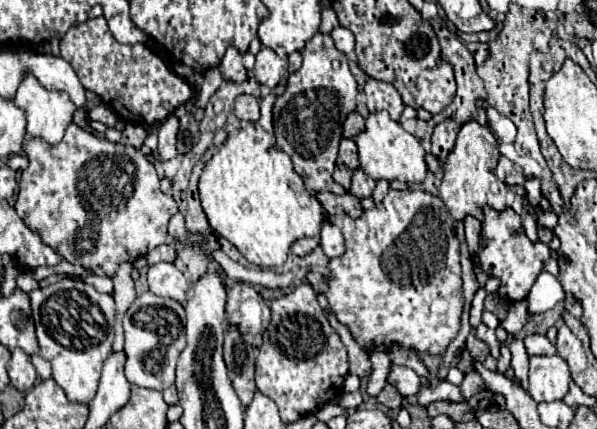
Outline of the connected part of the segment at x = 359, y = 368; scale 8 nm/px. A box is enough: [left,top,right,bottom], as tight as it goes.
[329,315,371,377]

